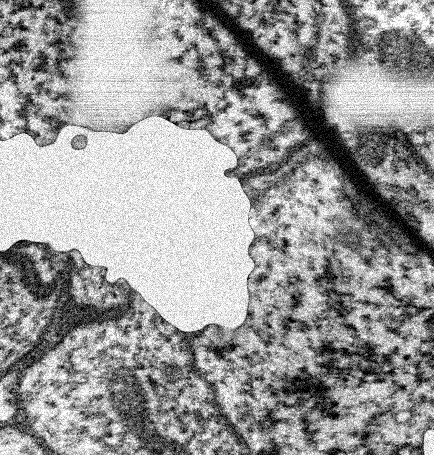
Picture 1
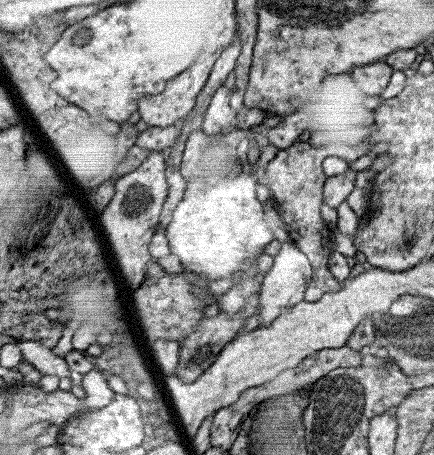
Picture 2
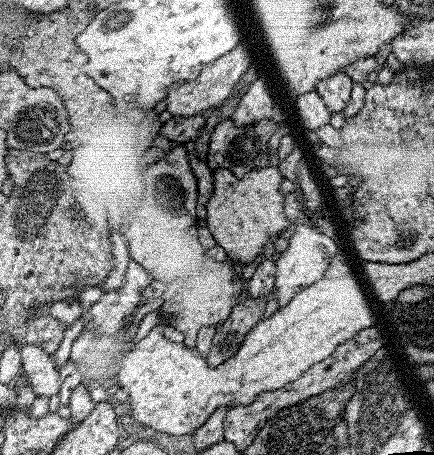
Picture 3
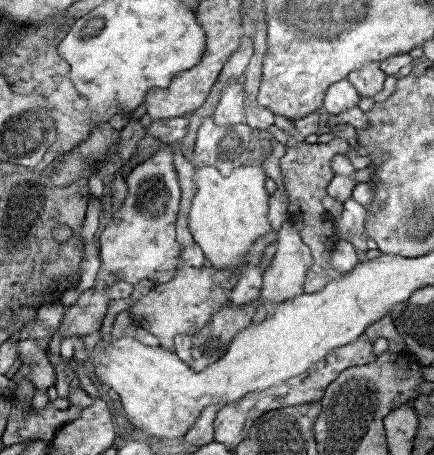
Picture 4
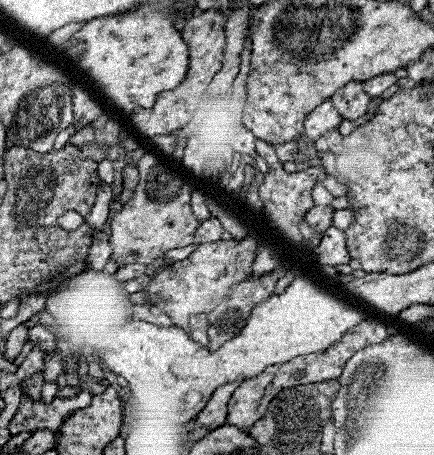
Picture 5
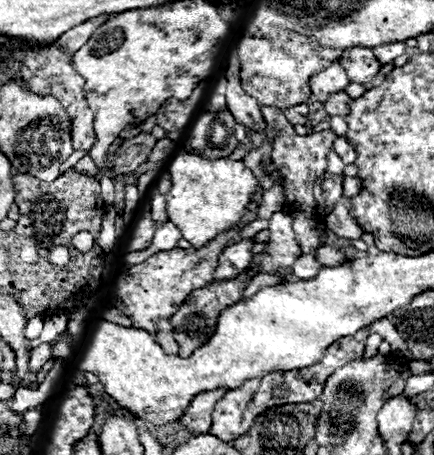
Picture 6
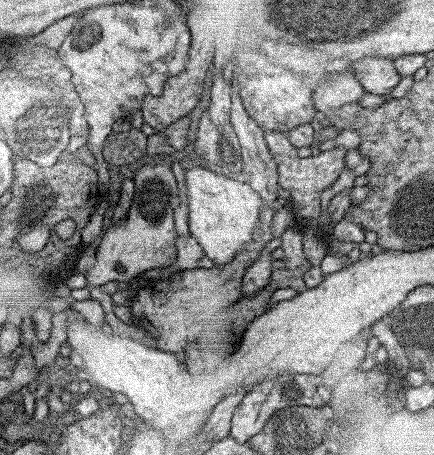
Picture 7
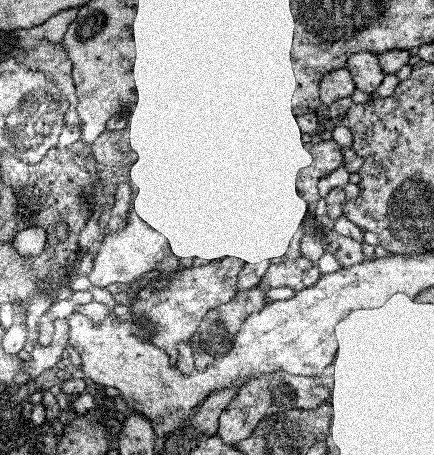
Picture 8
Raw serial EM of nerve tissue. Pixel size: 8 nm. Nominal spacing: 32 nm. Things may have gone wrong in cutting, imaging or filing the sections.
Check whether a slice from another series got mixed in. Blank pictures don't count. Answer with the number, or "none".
1

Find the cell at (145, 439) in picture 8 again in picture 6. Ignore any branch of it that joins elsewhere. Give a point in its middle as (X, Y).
(120, 440)

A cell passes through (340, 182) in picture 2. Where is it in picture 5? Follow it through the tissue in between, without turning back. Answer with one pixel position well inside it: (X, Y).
(321, 218)

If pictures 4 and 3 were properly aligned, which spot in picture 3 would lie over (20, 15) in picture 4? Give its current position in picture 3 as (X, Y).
(33, 8)

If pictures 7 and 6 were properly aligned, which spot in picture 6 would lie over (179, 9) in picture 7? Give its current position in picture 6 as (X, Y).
(220, 9)

